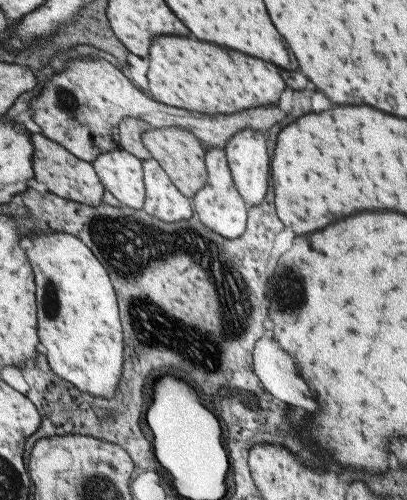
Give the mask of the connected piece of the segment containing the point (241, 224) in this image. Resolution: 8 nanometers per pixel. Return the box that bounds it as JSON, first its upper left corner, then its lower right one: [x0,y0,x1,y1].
[190,146,249,238]

